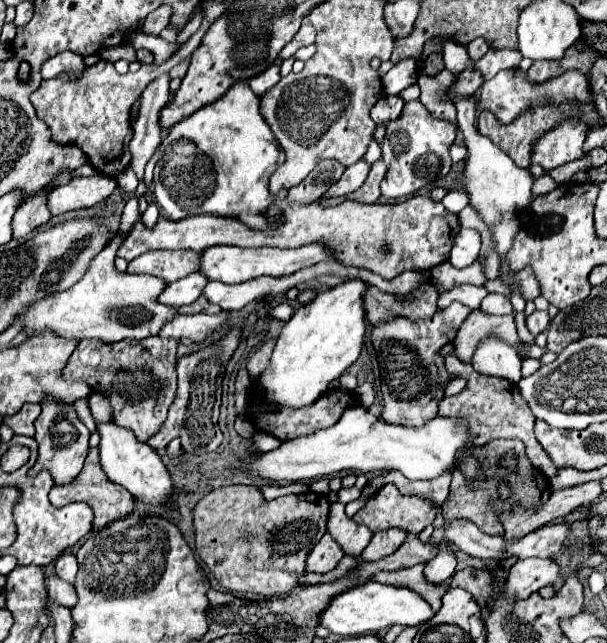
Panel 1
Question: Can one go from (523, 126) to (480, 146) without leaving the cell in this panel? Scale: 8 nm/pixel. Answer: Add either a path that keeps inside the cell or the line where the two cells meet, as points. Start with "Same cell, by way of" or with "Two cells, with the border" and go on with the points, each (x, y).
Two cells, with the border (479, 112), (478, 119), (476, 119), (479, 132), (483, 136), (490, 138), (491, 142), (505, 152), (519, 168), (528, 168)

